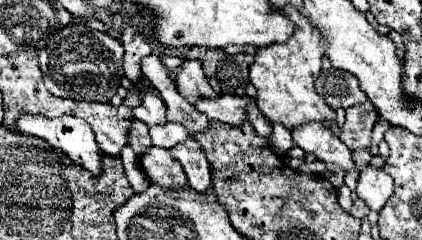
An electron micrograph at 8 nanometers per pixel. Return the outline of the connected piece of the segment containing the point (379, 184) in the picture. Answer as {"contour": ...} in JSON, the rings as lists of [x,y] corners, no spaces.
{"contour":[[[363,166],[359,184],[357,184],[357,196],[375,212],[381,212],[387,198],[393,194],[393,182],[391,178],[381,170],[373,166]]]}

